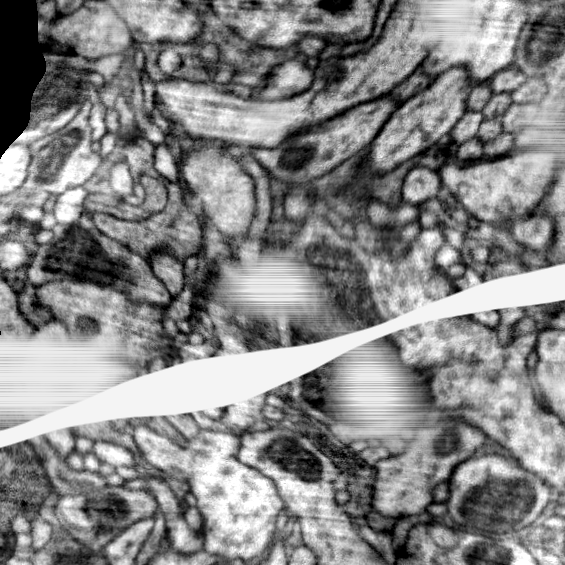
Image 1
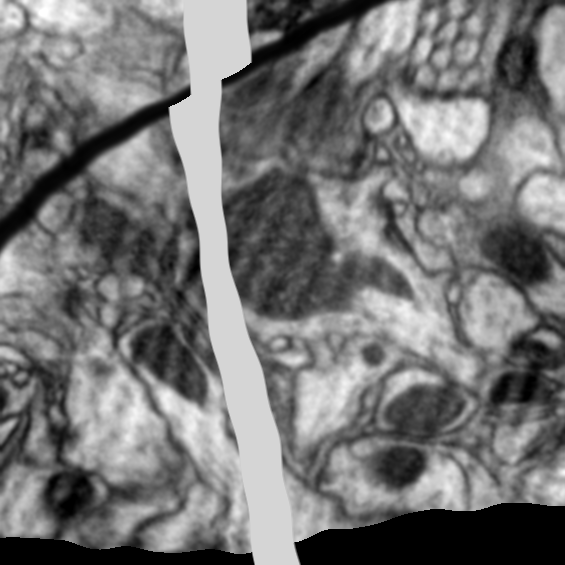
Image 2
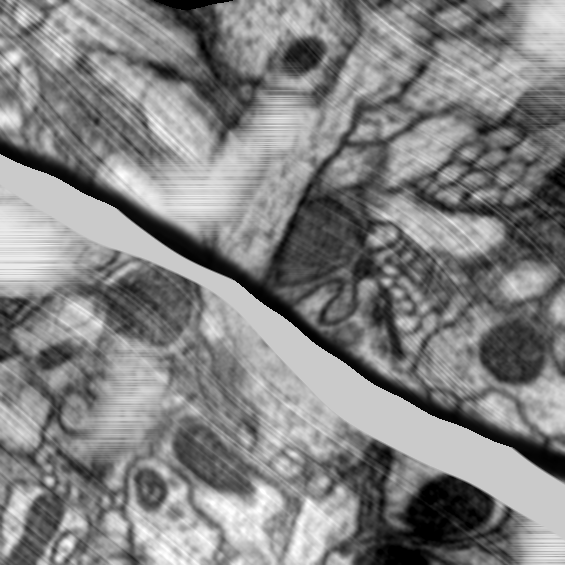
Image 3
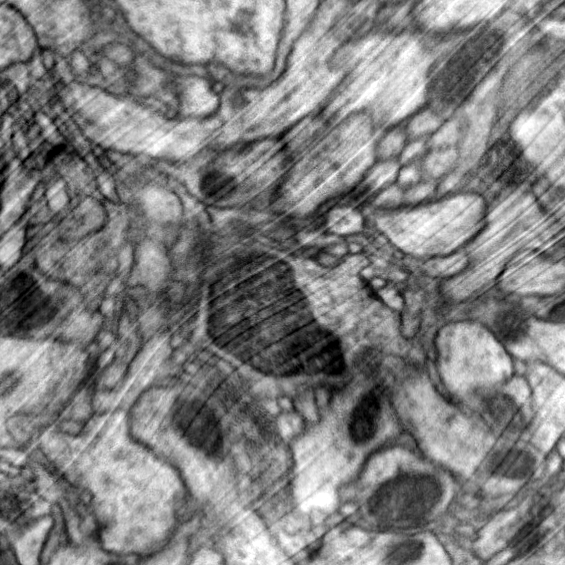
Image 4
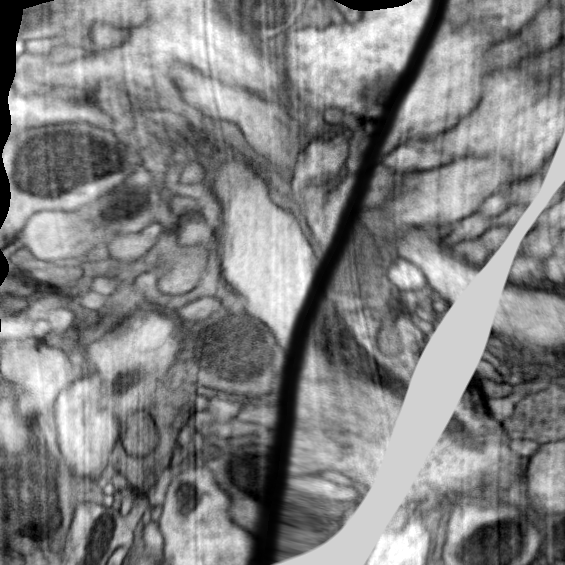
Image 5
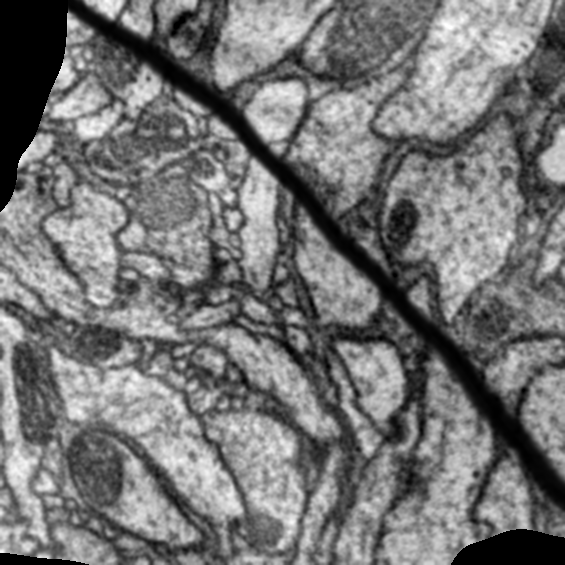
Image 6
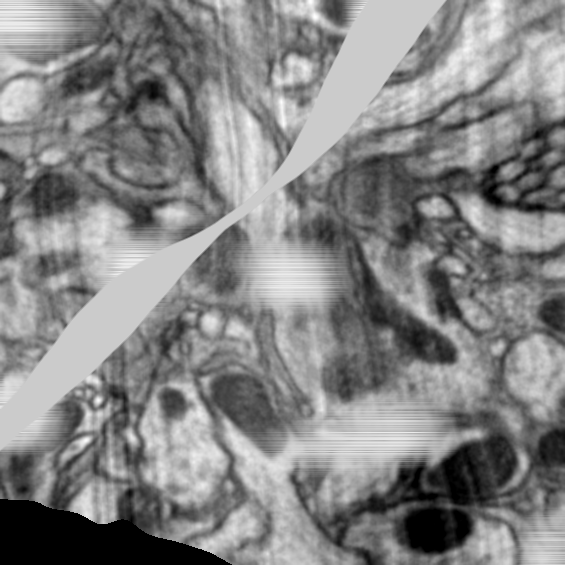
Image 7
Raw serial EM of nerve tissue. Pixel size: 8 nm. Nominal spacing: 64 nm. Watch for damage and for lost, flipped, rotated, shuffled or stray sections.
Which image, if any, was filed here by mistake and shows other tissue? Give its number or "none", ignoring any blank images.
6

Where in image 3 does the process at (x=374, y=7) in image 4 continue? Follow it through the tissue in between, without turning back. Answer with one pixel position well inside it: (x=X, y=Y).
(x=458, y=17)

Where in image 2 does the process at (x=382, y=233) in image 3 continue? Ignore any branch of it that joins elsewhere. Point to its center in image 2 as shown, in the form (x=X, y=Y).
(x=380, y=115)

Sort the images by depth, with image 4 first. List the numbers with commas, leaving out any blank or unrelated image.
4, 1, 2, 7, 5, 3

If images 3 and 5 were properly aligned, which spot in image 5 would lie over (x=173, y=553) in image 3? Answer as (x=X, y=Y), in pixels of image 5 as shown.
(x=200, y=560)

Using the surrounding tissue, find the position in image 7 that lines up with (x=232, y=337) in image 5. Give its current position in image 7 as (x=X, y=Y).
(x=219, y=248)

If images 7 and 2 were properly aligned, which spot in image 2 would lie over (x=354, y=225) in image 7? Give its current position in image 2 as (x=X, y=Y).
(x=307, y=174)

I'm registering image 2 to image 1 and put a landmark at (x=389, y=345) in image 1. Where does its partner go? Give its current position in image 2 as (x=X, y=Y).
(x=319, y=240)

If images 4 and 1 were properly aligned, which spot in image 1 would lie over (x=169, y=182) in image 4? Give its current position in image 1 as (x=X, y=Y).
(x=241, y=163)

